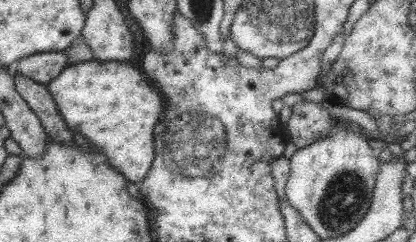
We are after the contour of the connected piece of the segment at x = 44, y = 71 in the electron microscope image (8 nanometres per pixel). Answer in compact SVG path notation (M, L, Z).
M64 51L38 53L17 61L16 71L40 84L47 85L68 65Z

